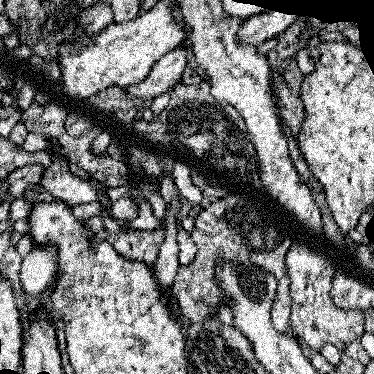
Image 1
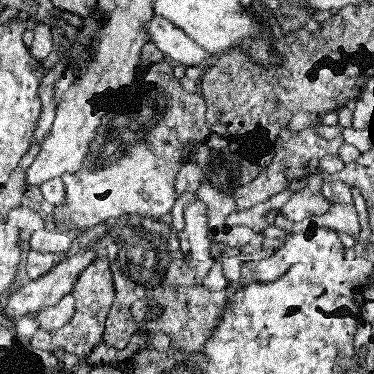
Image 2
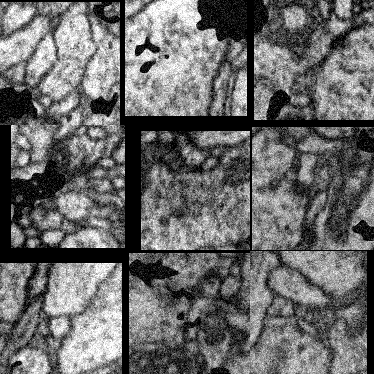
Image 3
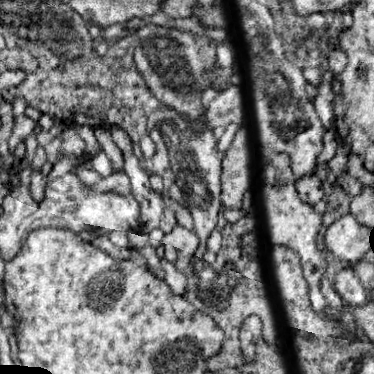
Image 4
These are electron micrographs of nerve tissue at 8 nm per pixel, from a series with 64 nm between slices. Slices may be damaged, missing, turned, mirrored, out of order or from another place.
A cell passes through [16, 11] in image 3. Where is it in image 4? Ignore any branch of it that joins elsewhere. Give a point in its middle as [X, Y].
[350, 289]

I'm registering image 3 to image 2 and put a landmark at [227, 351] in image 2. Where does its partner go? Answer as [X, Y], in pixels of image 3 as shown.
[340, 95]

